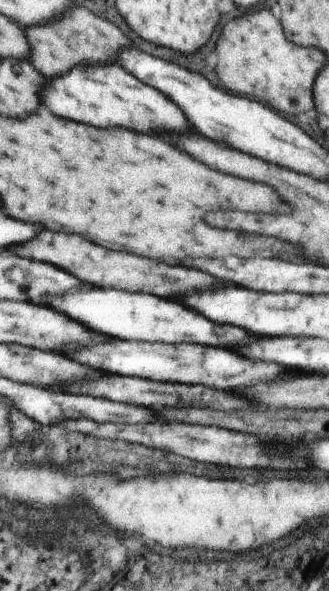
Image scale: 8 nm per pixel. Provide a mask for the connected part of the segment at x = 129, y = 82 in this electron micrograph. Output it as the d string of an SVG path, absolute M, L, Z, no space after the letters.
M119 63L113 65L85 65L85 67L73 67L69 73L48 79L45 89L41 93L41 103L53 111L53 115L61 115L65 119L77 119L81 123L89 123L95 127L131 127L137 131L147 131L147 133L161 133L161 131L185 131L187 121L183 121L183 113L177 107L177 103L169 99L163 92L152 85L137 79L132 72L128 72Z

